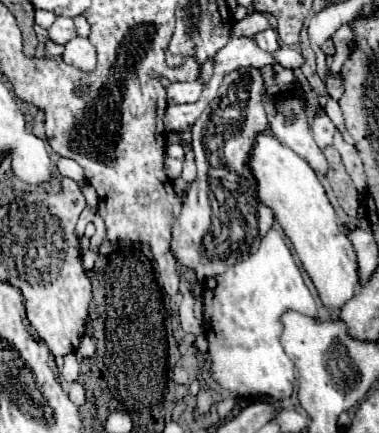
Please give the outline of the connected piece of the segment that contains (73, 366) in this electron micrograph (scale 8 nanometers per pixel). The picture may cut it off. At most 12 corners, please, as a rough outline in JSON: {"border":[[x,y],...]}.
{"border":[[75,353],[65,355],[61,375],[69,385],[77,381],[79,361]]}

